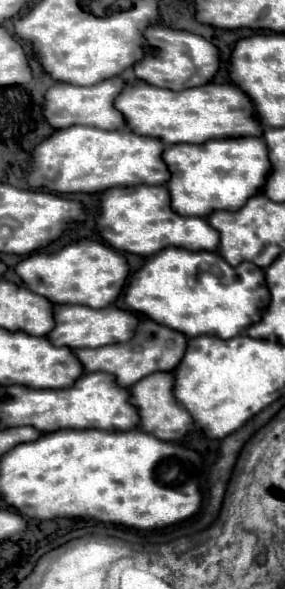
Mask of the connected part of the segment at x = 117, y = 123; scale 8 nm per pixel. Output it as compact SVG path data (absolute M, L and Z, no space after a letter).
M120 77L100 81L92 87L54 83L44 95L44 103L42 103L44 117L50 123L50 127L54 127L54 129L64 129L64 127L72 127L72 125L94 125L98 129L122 129L124 119L114 109L114 99L124 89L122 83L124 81Z

